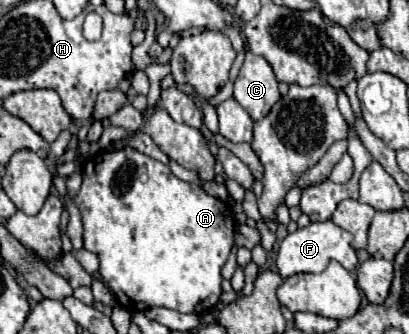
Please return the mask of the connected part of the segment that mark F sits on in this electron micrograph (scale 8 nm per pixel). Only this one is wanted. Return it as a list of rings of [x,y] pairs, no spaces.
[[[332,220],[312,222],[306,228],[298,228],[294,234],[288,234],[280,244],[278,258],[276,258],[278,272],[282,278],[290,278],[292,274],[300,274],[300,272],[324,272],[330,260],[340,262],[346,270],[352,272],[358,266],[358,256],[350,246],[350,240],[352,236],[340,226],[336,226]]]

